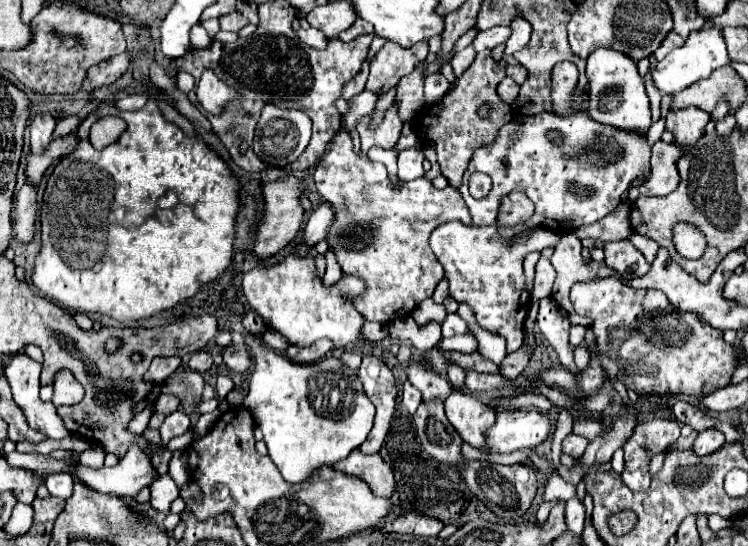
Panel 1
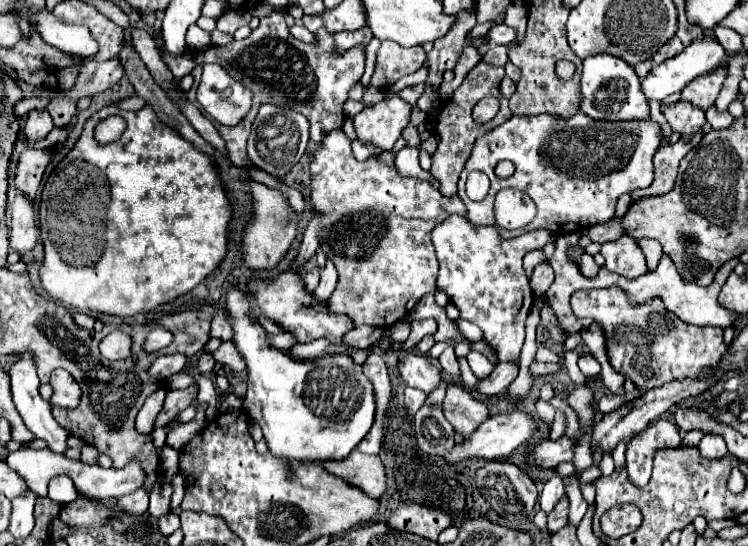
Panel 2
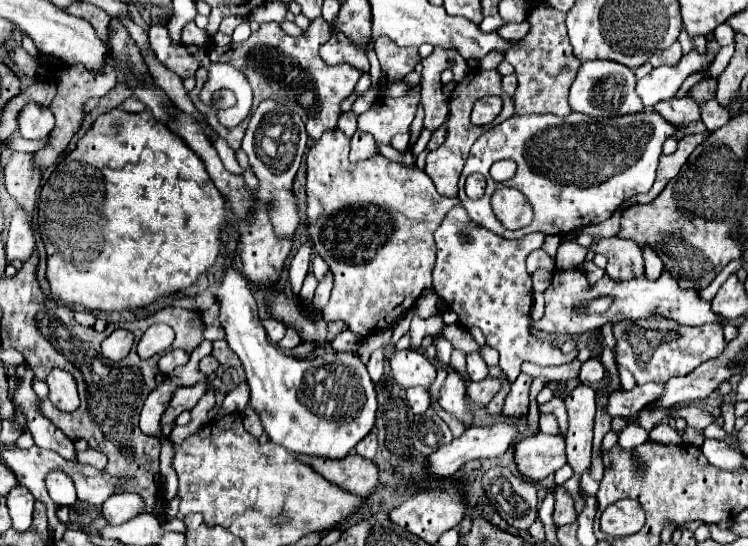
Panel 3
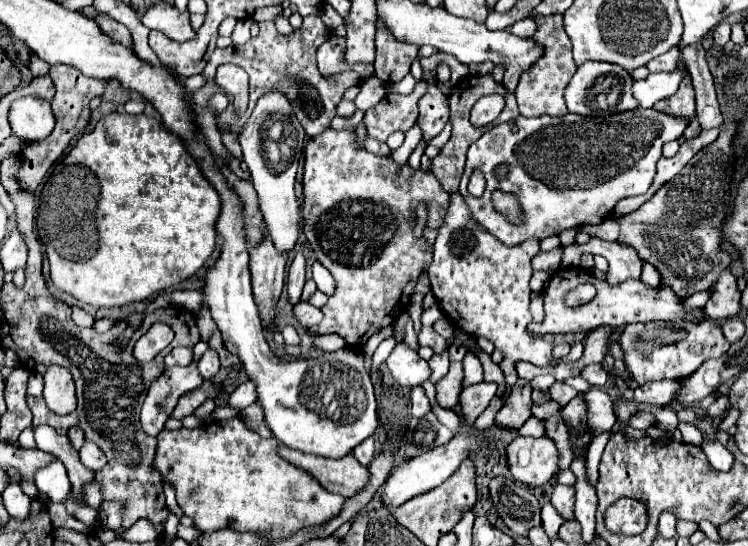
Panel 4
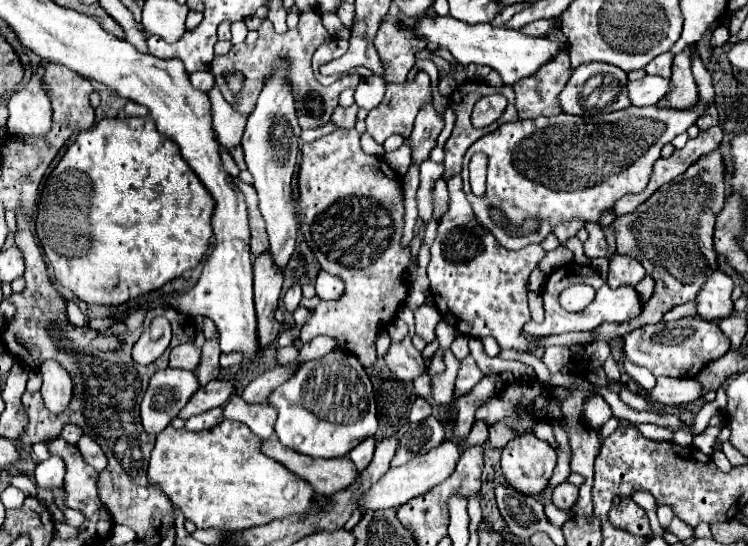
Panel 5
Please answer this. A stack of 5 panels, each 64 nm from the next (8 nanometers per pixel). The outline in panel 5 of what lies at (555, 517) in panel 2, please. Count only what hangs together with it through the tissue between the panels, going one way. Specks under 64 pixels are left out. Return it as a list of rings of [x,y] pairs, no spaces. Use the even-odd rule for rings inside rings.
[[[562,482],[554,488],[554,494],[552,494],[552,504],[560,510],[570,510],[576,502],[576,496],[578,496],[578,486],[574,484],[568,484],[568,482]]]

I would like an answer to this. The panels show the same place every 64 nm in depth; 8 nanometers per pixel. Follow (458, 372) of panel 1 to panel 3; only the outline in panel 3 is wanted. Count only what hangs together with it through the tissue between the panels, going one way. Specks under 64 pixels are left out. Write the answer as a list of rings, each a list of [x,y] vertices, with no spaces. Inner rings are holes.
[[[440,340],[440,342],[436,344],[436,348],[438,348],[438,362],[450,370],[450,356],[452,356],[454,346],[452,346],[448,340]]]

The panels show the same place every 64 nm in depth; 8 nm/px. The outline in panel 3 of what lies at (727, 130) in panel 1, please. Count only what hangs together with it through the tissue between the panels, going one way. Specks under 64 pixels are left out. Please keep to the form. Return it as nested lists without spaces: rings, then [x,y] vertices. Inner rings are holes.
[[[708,100],[700,106],[700,112],[702,112],[702,122],[706,124],[708,132],[714,132],[722,126],[726,126],[730,122],[730,114],[726,108],[722,108],[716,100]]]

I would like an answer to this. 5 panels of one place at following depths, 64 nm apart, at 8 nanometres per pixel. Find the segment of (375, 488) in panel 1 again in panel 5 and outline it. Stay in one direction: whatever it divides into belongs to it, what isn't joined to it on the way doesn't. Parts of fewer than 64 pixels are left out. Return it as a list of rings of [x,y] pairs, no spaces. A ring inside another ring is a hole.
[[[276,436],[264,440],[264,452],[268,452],[268,456],[274,460],[280,460],[280,464],[288,466],[292,472],[304,476],[304,480],[308,480],[308,484],[312,484],[312,488],[324,496],[346,490],[360,476],[358,468],[348,456],[336,460],[300,456],[300,452],[284,448]]]

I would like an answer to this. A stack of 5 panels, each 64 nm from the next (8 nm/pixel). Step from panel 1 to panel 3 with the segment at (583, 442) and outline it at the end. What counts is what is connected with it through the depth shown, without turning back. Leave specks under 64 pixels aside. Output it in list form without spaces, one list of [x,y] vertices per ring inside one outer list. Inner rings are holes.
[[[538,432],[536,436],[520,440],[516,444],[516,464],[522,476],[534,482],[544,480],[566,464],[566,438]]]

